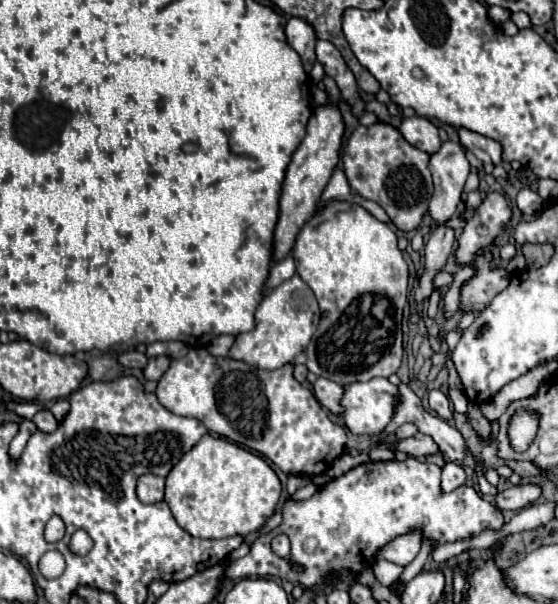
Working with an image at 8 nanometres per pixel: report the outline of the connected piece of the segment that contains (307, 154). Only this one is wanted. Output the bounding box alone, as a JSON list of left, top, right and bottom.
[274,77,344,261]

